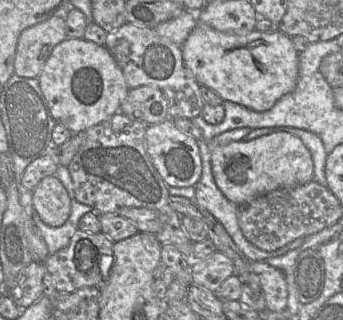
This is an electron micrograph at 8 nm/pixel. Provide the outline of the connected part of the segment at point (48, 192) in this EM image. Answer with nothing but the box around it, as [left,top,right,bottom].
[32,176,71,227]

